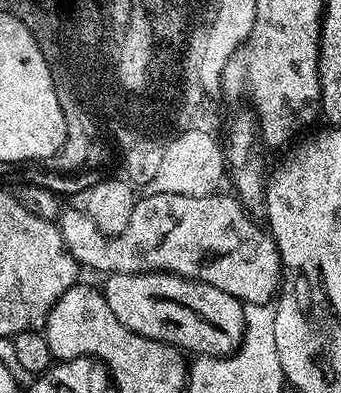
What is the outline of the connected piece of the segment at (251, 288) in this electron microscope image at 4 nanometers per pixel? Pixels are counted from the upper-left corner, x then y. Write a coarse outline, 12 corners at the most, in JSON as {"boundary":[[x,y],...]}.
{"boundary":[[232,194],[137,199],[103,236],[65,207],[81,269],[172,272],[266,304],[271,235]]}

